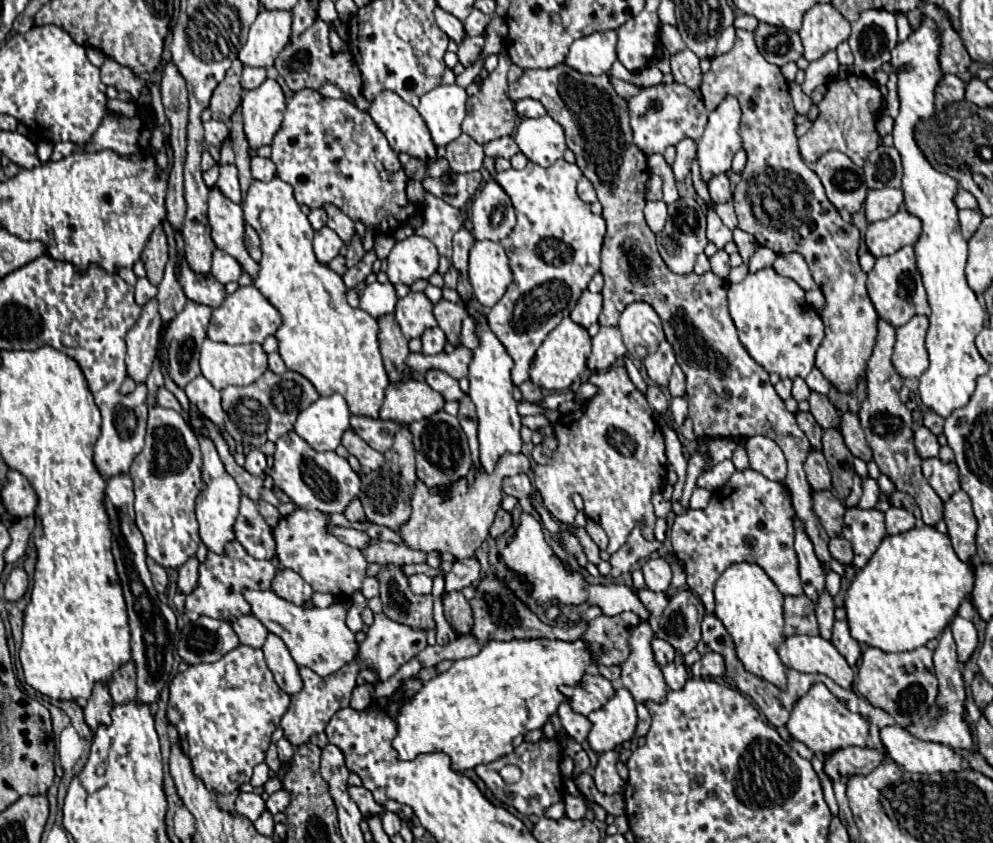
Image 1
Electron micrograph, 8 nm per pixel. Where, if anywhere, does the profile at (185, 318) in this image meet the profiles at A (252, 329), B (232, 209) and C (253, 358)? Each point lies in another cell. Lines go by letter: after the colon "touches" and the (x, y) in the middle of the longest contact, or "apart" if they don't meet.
A: touches (208, 323)
B: apart
C: touches (200, 355)

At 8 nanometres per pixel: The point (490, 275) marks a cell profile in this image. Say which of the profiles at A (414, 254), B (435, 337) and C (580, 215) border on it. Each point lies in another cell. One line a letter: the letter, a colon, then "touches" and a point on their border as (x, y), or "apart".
A: apart
B: apart
C: touches (511, 273)

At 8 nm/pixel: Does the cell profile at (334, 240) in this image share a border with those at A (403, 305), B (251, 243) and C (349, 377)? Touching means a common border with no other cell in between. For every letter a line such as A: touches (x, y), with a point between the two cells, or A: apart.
A: apart
B: apart
C: touches (315, 253)

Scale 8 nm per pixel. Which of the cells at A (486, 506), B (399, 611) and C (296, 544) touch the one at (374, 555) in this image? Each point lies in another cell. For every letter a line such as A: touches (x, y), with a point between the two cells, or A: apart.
A: touches (414, 548)
B: touches (393, 564)
C: touches (364, 555)

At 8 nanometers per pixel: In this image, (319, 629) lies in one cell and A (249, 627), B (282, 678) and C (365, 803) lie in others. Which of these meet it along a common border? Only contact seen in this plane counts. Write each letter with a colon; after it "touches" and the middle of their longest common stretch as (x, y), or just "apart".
A: touches (260, 621)
B: touches (286, 646)
C: apart

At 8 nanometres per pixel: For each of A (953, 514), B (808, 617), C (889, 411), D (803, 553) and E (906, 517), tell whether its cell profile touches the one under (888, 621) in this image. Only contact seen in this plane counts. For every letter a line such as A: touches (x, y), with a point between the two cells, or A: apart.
A: touches (955, 551)
B: apart
C: touches (929, 525)
D: apart
E: touches (902, 531)

